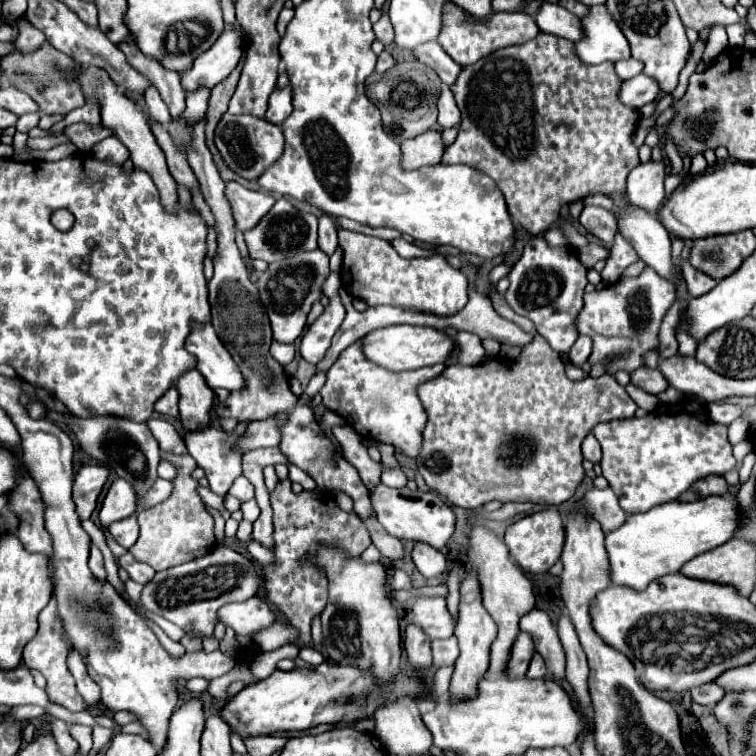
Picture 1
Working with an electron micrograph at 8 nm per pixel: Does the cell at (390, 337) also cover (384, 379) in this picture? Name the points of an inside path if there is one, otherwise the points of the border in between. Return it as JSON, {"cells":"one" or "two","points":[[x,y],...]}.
{"cells":"two","points":[[362,340],[366,357],[375,362],[375,364],[391,370],[391,372],[418,370],[427,366],[434,366],[435,364],[445,365]]}

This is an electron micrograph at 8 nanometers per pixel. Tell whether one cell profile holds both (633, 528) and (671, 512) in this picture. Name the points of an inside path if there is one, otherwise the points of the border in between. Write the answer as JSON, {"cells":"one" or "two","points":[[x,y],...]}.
{"cells":"one","points":[[652,522]]}

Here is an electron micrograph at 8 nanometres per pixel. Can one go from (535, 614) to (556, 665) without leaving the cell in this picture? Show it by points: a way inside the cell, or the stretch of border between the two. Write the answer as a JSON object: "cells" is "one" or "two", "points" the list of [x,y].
{"cells":"one","points":[[547,640]]}

